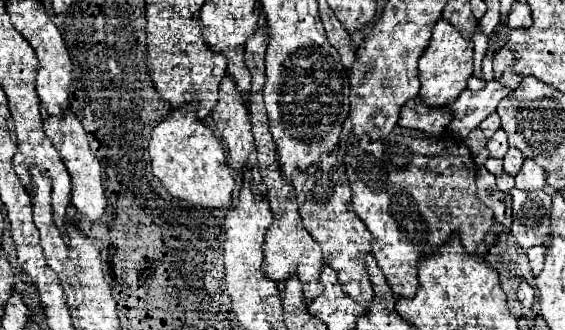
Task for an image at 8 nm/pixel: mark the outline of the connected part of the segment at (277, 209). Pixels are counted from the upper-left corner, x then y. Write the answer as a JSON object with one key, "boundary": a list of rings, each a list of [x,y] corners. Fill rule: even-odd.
{"boundary":[[[260,24],[254,36],[246,42],[246,66],[252,74],[252,88],[250,88],[250,98],[248,98],[248,110],[250,110],[250,122],[252,122],[252,134],[254,134],[254,144],[258,152],[258,168],[262,174],[262,180],[266,184],[266,198],[270,202],[270,210],[274,216],[272,226],[268,228],[266,242],[264,242],[264,276],[270,280],[276,280],[276,284],[286,282],[288,278],[298,278],[302,282],[302,292],[304,300],[312,302],[316,296],[320,296],[320,270],[322,270],[322,250],[318,242],[306,232],[302,226],[302,218],[298,212],[298,202],[294,196],[294,188],[280,178],[278,162],[276,162],[276,144],[270,134],[268,126],[268,116],[264,110],[264,98],[262,98],[262,88],[266,82],[264,74],[264,54],[268,48],[268,26]]]}

